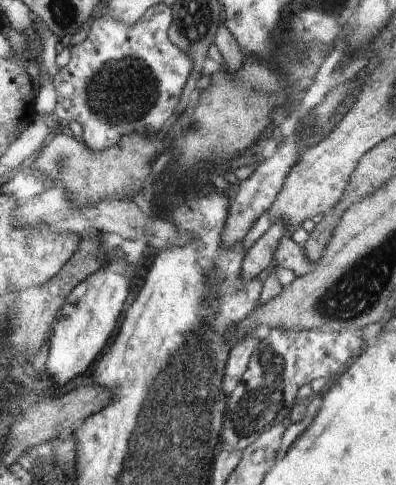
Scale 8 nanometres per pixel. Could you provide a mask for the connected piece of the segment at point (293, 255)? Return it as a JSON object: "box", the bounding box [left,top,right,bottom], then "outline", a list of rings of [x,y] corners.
{"box":[274,233,314,277],"outline":[[[289,233],[279,238],[274,260],[277,267],[292,270],[296,277],[305,275],[314,268],[314,263],[306,256],[305,250],[291,239]]]}

